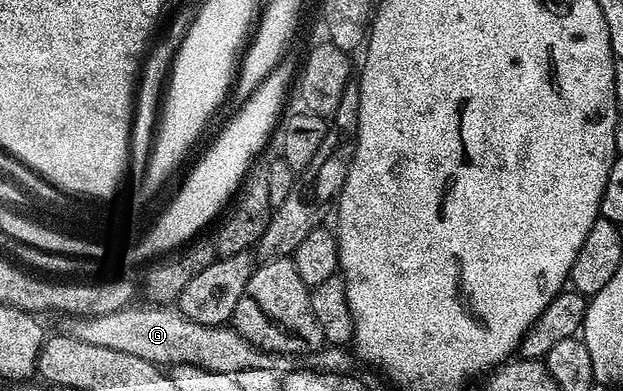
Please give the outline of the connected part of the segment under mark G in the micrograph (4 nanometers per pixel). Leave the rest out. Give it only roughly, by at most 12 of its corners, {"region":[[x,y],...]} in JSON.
{"region":[[168,306],[73,319],[67,335],[157,366],[297,369],[235,327]]}

